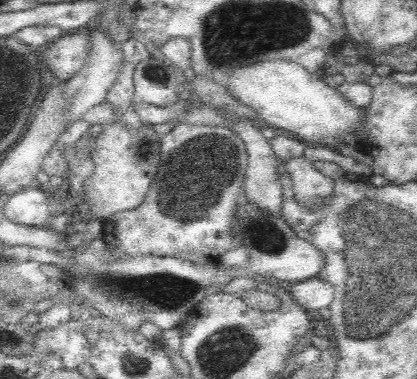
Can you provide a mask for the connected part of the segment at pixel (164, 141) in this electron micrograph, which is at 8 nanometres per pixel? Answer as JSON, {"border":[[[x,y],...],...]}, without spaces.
{"border":[[[178,122],[173,128],[163,130],[169,134],[161,134],[161,166],[149,187],[147,198],[133,210],[114,214],[106,223],[107,229],[113,232],[117,241],[116,247],[112,248],[113,254],[119,260],[161,255],[179,257],[195,266],[220,265],[219,258],[236,246],[233,242],[237,234],[233,231],[233,220],[237,212],[235,200],[243,187],[248,162],[245,143],[230,127],[225,126]]]}

